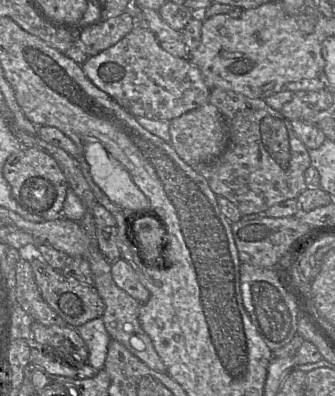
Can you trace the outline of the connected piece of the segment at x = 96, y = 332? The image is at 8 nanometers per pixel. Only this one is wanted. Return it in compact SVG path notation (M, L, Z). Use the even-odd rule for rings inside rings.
M95 318L75 328L88 348L87 364L96 370L104 369L108 344L111 340L102 318Z

